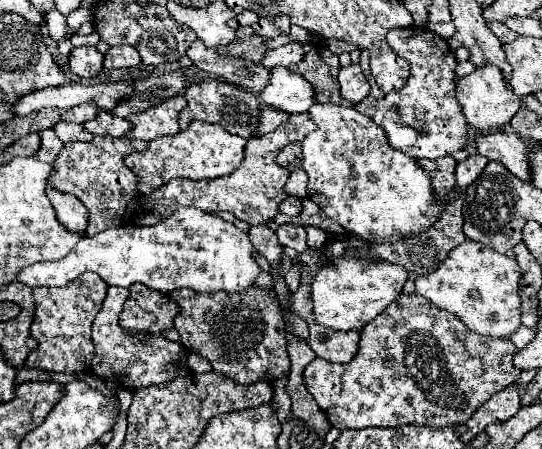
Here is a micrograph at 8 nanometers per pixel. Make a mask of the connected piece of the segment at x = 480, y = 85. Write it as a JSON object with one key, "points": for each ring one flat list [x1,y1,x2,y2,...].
{"points":[[483,66,477,68,473,74,459,78,457,82,457,100,461,104,463,116,467,118,467,124,479,132,489,132,489,130,499,130,505,128,515,112,523,106,519,96,515,96,509,88,507,82,503,80,503,74,495,66]]}

